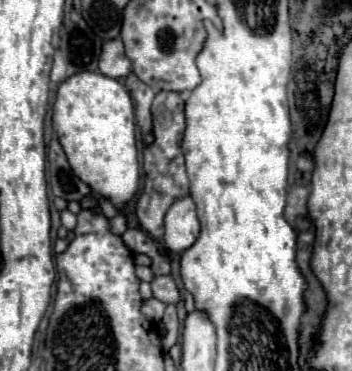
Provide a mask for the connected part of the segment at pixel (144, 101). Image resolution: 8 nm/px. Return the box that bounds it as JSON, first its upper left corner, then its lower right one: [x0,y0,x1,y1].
[126,73,156,143]

